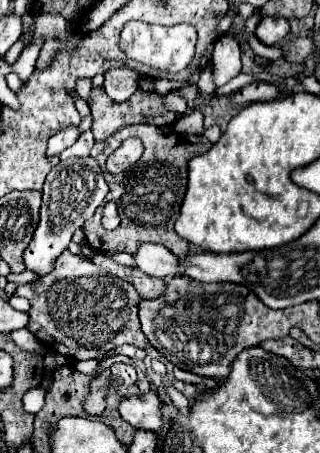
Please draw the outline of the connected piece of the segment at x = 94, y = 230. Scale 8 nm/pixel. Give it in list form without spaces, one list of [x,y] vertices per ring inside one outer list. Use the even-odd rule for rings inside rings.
[[[130,124],[120,128],[116,134],[112,134],[104,142],[96,142],[90,156],[96,158],[100,164],[104,178],[110,186],[110,192],[106,200],[114,200],[120,212],[120,226],[116,230],[104,230],[96,222],[84,224],[86,242],[96,252],[128,252],[134,254],[140,244],[144,242],[156,242],[166,246],[172,254],[178,258],[184,258],[188,254],[188,242],[182,240],[176,230],[174,222],[180,212],[180,200],[184,198],[186,188],[186,174],[188,174],[188,160],[200,154],[206,154],[210,150],[210,142],[204,136],[186,136],[186,134],[160,134],[154,124]],[[136,136],[144,142],[144,154],[142,158],[128,168],[122,174],[110,174],[106,168],[106,158],[114,148],[118,148],[120,138]]]

